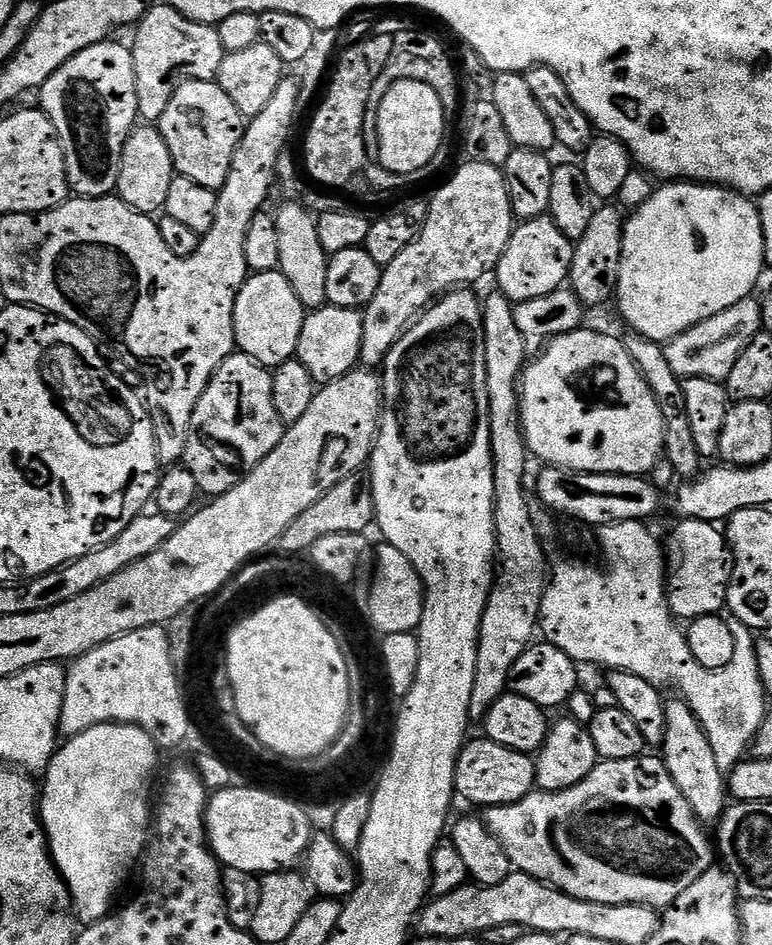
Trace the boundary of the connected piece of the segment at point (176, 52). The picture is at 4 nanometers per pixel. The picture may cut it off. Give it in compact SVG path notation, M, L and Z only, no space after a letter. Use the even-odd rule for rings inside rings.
M167 2L157 3L149 10L136 30L136 44L131 45L131 50L138 82L139 119L159 122L178 85L187 80L216 79L225 53L222 38L218 38L213 25L186 18Z

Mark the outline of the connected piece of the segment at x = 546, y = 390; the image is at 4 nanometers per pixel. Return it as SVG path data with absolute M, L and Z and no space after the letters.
M581 326L576 332L562 334L547 344L544 351L535 357L536 360L527 365L522 373L519 387L521 400L521 427L524 429L524 442L533 457L545 460L545 465L554 468L567 468L569 472L612 472L616 476L647 477L656 463L664 456L664 415L658 410L658 402L650 390L650 386L642 378L638 366L630 358L625 341L615 340L612 336L603 336L600 332L591 332L588 326Z

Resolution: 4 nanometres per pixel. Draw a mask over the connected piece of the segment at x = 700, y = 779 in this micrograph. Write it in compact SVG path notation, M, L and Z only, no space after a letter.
M681 698L669 699L664 705L666 710L666 734L662 745L662 759L674 786L682 790L682 798L690 802L696 819L701 822L719 821L726 807L726 774L719 770L714 749L710 746L706 730L694 714L694 710Z

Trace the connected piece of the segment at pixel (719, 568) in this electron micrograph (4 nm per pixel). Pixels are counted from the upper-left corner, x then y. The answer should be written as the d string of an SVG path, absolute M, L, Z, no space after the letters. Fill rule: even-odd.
M685 519L679 523L676 544L680 547L680 565L667 581L666 595L673 617L691 622L703 616L717 615L725 607L728 584L732 580L732 549L728 546L725 533L721 529L719 532L715 523Z

